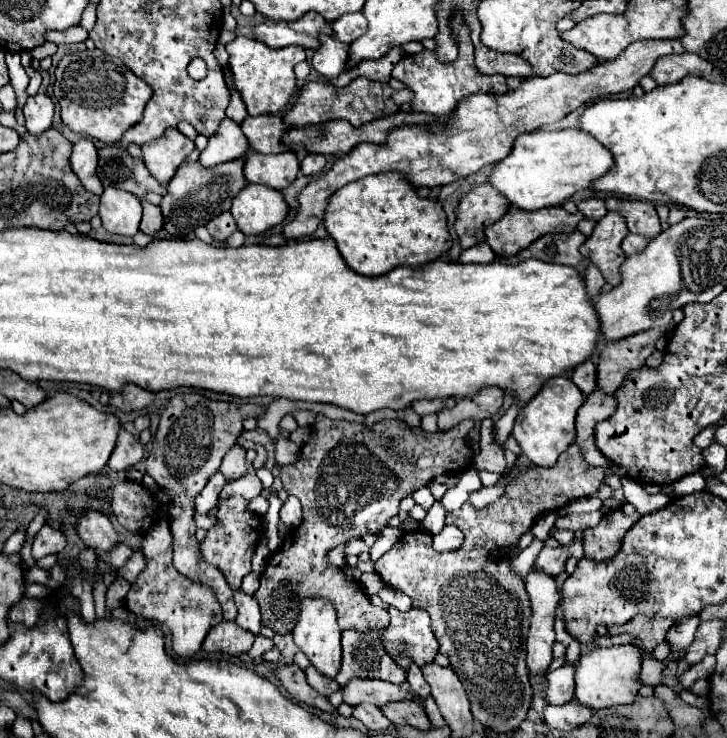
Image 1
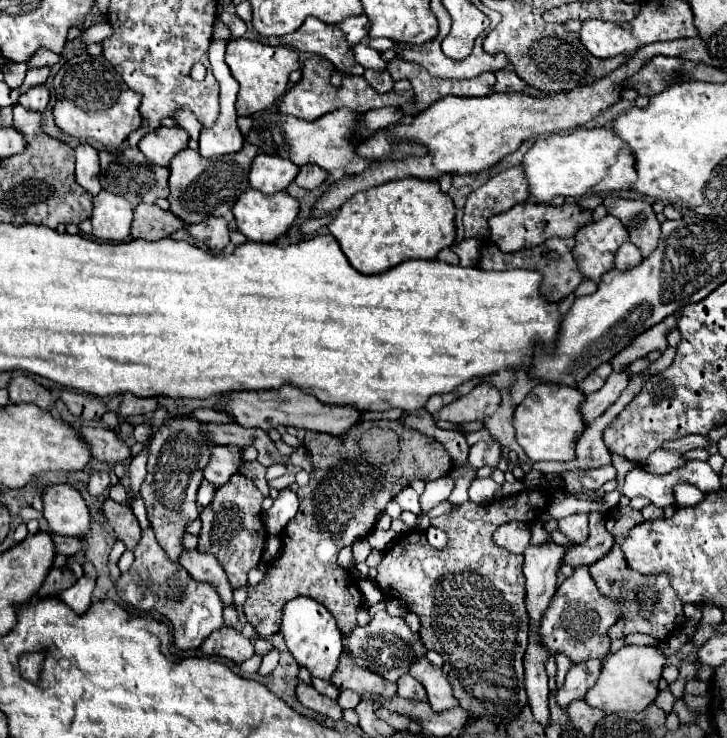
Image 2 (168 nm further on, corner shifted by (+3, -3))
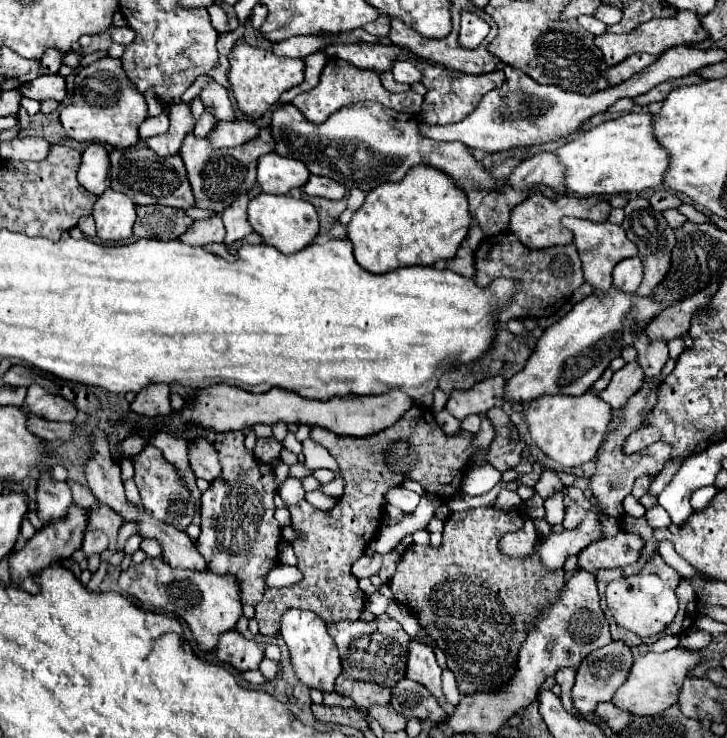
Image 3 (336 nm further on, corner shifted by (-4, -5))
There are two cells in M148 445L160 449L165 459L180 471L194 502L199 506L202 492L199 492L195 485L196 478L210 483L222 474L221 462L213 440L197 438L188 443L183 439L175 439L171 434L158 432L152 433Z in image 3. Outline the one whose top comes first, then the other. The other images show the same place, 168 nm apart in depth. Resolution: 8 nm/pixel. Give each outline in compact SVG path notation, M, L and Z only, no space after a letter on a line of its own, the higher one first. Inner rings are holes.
M165 432L152 433L148 439L148 445L160 449L165 459L172 463L180 471L185 485L189 487L191 496L200 505L202 492L195 485L195 473L190 470L188 460L188 442L183 439L175 439L171 434Z
M197 438L188 443L188 460L196 478L202 478L208 483L217 480L222 474L217 448L211 438Z

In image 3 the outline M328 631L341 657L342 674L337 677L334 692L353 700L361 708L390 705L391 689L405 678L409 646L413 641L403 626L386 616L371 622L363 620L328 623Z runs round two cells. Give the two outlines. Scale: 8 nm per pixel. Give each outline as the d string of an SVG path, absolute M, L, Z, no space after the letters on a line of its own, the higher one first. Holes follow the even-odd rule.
M386 616L371 622L363 620L328 623L328 631L341 657L342 672L359 681L393 689L405 678L409 646L413 641L403 626Z
M342 672L334 685L334 692L353 700L361 708L368 709L374 705L390 705L391 689L372 682L354 680Z

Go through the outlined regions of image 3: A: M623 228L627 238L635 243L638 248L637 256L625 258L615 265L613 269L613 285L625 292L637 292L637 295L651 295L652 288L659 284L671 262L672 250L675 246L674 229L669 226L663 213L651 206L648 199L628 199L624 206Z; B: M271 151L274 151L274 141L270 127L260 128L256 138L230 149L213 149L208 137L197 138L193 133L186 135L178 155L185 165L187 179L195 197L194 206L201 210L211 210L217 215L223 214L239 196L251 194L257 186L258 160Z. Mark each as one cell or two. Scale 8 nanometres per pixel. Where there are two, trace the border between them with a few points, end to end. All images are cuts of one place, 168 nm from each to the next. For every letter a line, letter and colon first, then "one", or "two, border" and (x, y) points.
A: two, border (637, 256), (642, 263), (643, 277), (636, 291)
B: one

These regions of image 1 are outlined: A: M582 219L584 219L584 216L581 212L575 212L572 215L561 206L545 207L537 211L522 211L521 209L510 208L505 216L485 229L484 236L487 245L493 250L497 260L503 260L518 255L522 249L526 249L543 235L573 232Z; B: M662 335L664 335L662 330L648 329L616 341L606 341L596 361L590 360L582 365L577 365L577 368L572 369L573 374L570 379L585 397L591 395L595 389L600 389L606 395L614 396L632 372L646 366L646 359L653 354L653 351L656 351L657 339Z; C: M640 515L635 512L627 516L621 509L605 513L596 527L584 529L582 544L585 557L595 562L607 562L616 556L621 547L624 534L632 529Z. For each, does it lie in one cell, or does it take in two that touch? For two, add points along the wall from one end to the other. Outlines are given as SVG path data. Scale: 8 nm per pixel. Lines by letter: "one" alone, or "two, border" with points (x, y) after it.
A: one
B: two, border (596, 360), (596, 374), (597, 388)
C: one

